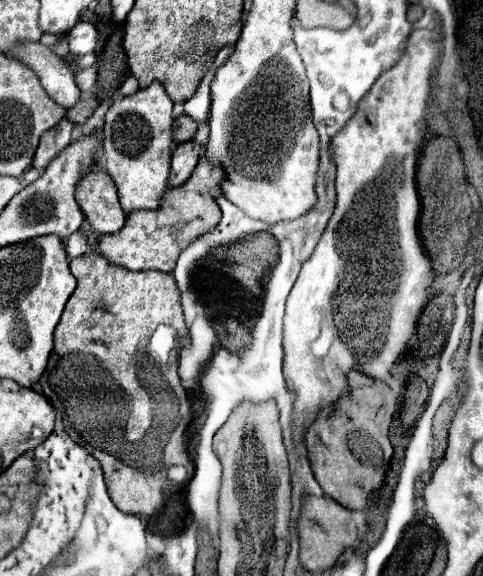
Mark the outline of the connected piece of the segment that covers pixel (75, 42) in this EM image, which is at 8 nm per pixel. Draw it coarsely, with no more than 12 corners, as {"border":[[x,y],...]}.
{"border":[[78,22],[64,38],[72,54],[98,48],[98,32],[90,22]]}

